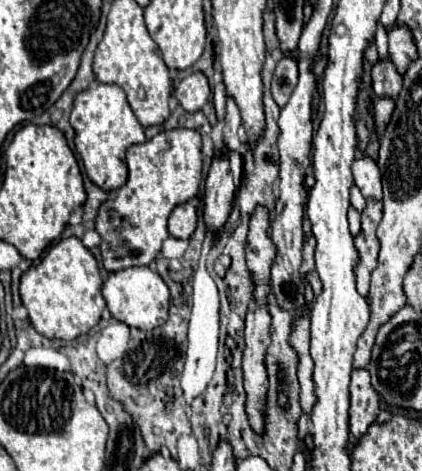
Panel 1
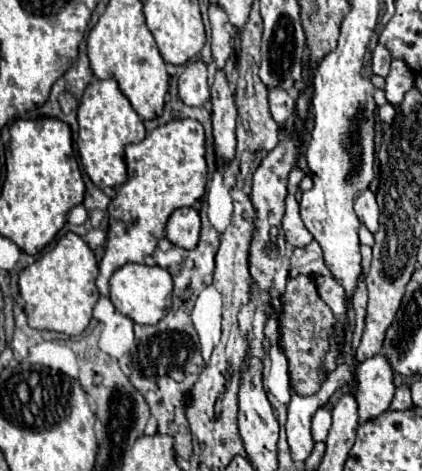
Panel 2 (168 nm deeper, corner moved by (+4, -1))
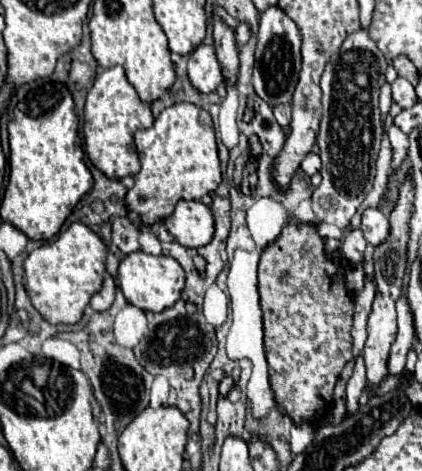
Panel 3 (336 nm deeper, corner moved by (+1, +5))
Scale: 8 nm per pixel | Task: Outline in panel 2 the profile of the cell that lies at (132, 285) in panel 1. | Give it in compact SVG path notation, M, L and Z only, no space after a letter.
M126 263L110 277L110 301L114 303L116 311L128 315L134 323L156 325L170 309L172 309L172 277L166 269L158 265L138 265Z

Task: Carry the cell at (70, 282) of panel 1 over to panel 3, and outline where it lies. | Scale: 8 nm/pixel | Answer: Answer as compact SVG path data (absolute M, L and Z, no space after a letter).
M71 223L53 243L45 243L29 253L23 263L25 289L33 307L49 323L79 323L91 297L101 289L105 275L107 247L83 223Z

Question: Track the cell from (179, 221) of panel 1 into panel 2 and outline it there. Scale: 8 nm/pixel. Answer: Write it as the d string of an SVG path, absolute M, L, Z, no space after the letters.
M192 207L176 209L166 223L166 239L182 249L194 249L200 239L200 215Z

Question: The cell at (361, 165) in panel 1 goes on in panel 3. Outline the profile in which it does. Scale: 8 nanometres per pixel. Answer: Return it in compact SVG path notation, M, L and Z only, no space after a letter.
M367 207L361 213L361 231L363 231L365 239L371 245L383 243L387 239L387 235L389 235L387 215L383 215L381 209L377 209L377 207Z

